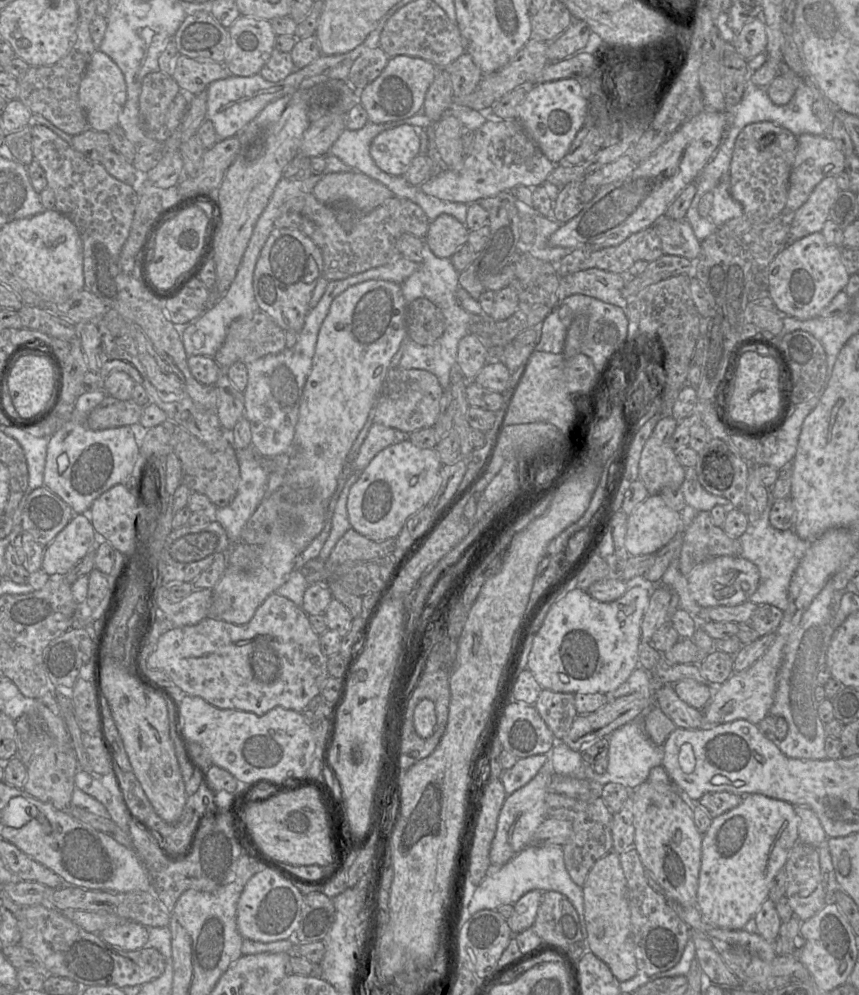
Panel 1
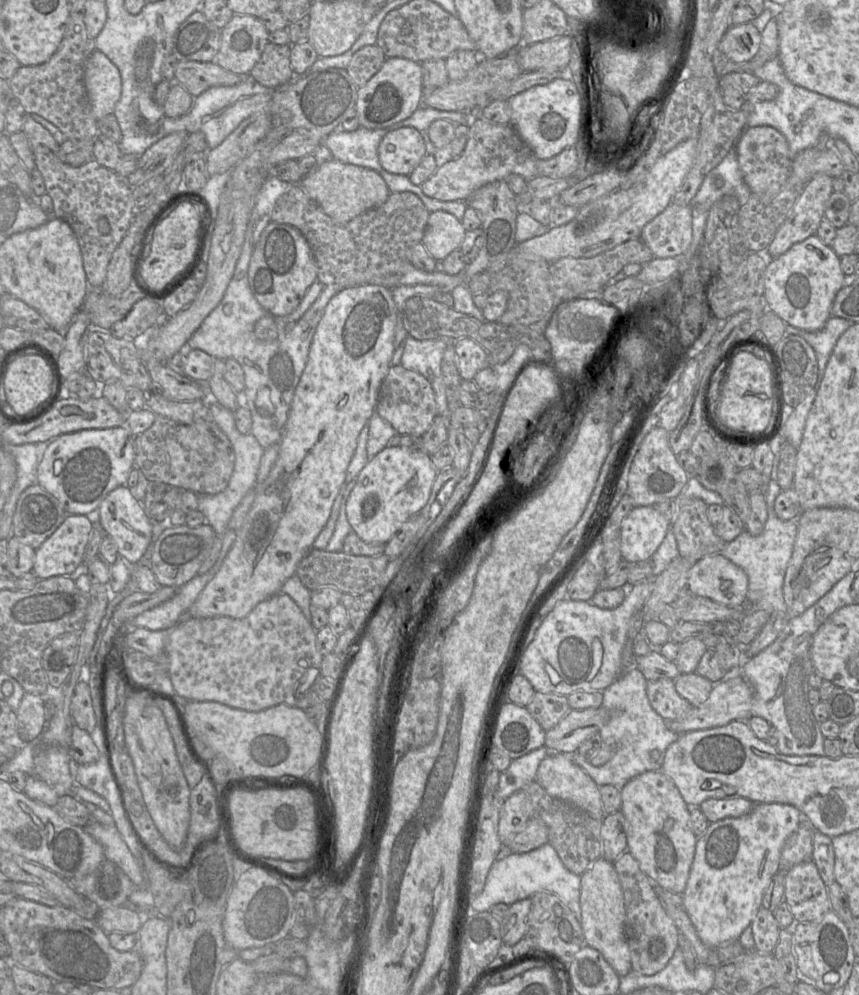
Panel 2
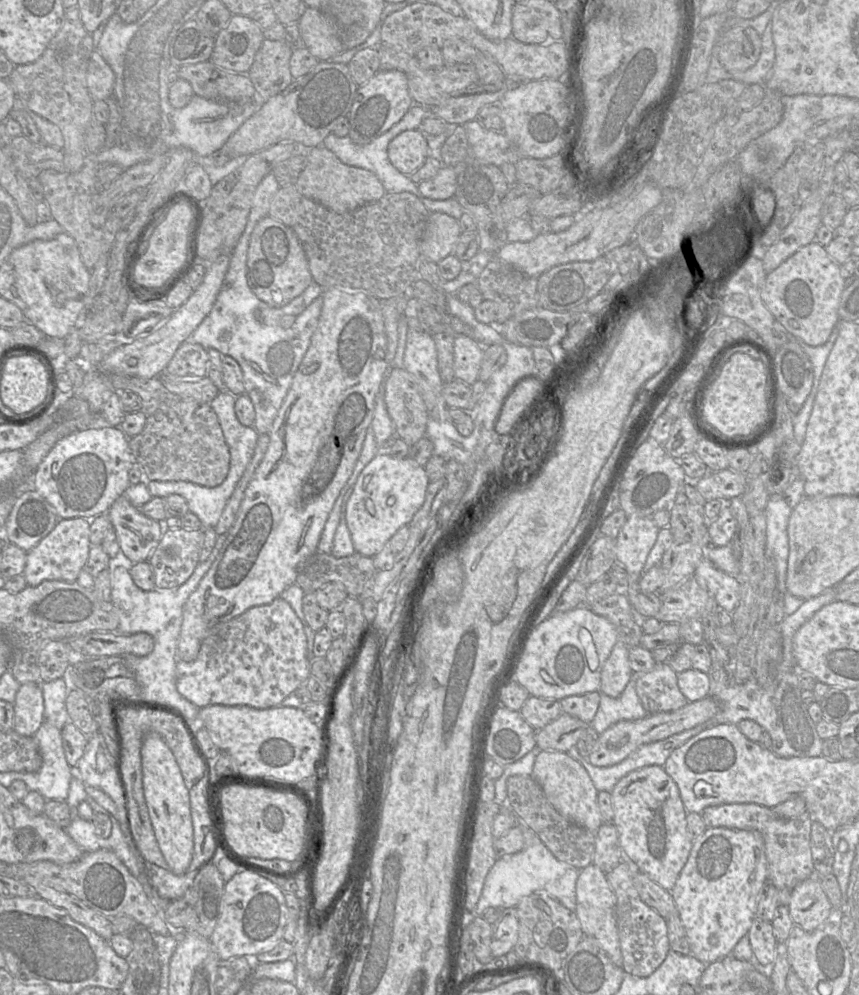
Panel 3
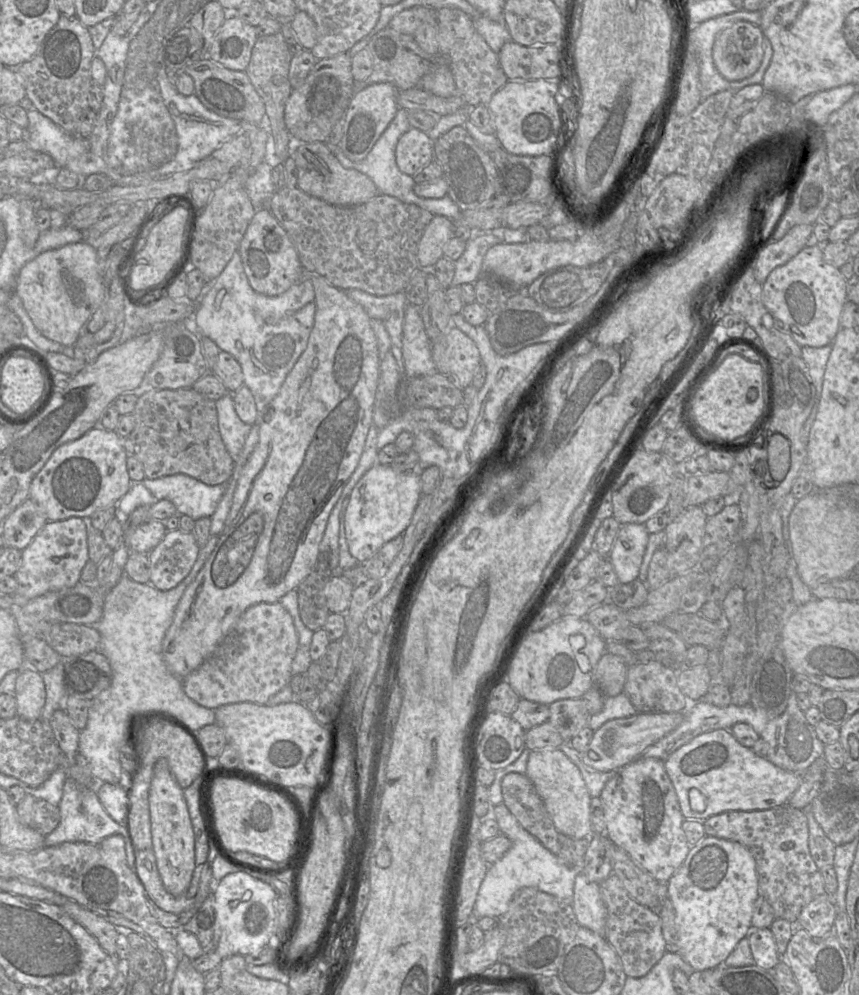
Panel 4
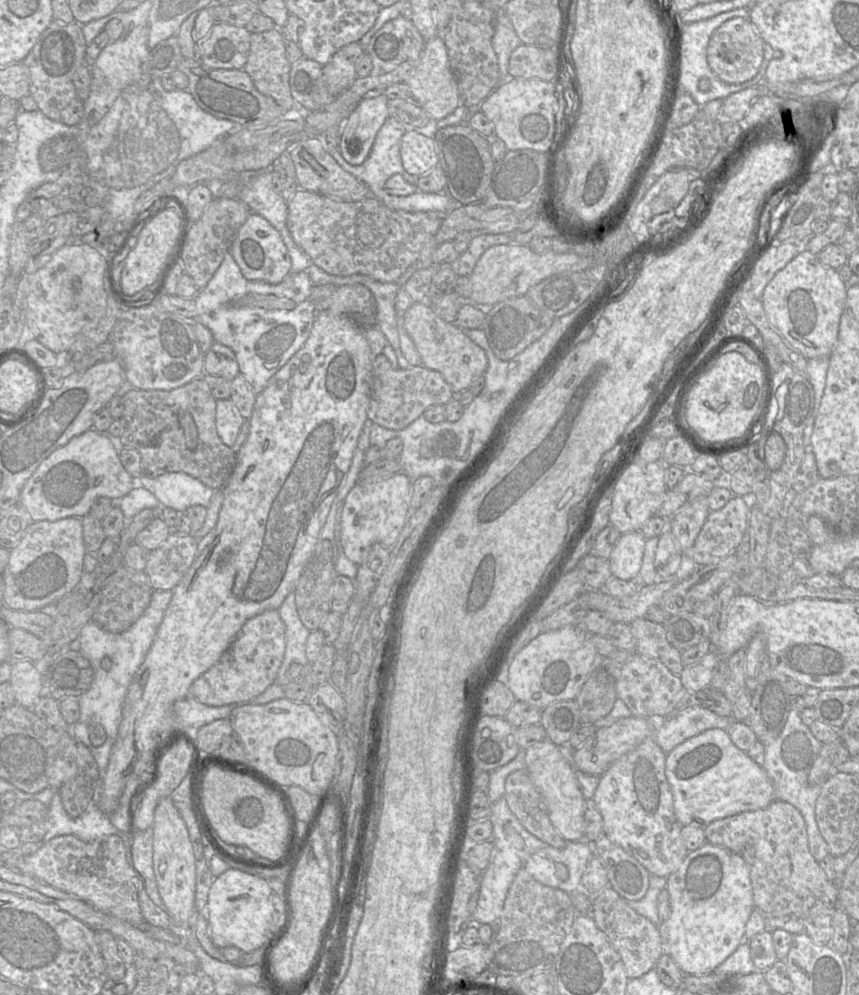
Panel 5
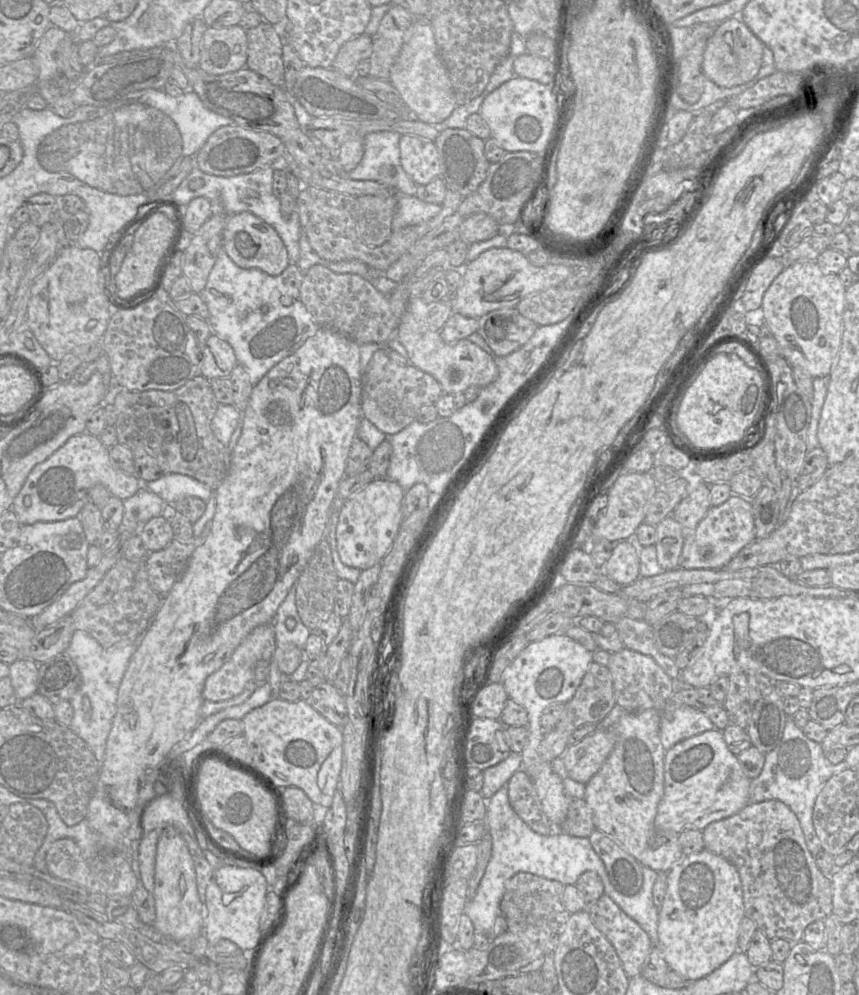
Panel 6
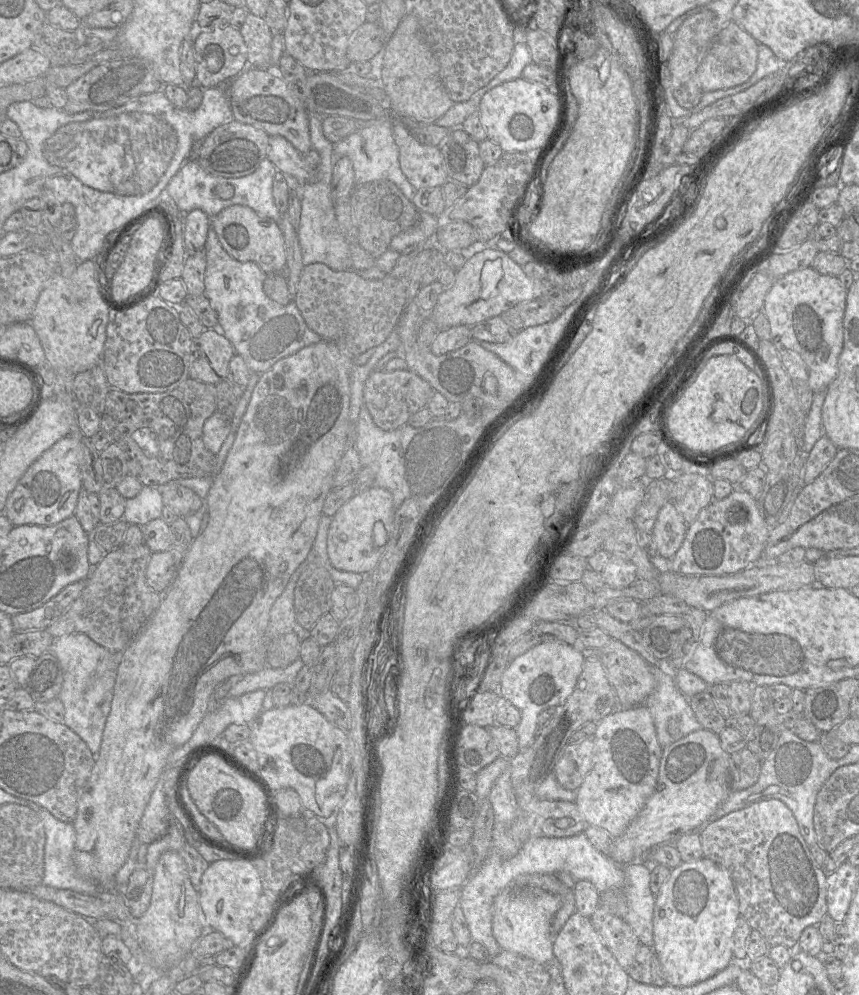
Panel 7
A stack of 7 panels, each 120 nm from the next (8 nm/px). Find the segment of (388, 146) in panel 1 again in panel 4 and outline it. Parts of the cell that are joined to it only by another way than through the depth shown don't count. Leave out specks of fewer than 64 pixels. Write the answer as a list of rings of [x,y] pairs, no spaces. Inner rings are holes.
[[[410,128],[398,140],[396,164],[401,172],[415,176],[427,167],[434,158],[434,141],[427,132]]]

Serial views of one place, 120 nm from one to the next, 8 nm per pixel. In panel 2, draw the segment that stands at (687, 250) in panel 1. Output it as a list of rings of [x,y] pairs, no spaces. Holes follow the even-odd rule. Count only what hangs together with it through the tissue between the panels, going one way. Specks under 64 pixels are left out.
[[[670,203],[644,226],[640,239],[656,258],[682,256],[692,241],[690,205],[679,206]]]

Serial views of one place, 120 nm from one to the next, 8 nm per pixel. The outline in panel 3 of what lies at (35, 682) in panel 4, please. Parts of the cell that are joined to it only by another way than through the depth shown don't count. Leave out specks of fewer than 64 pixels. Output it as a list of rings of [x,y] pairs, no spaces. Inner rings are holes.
[[[22,684],[14,703],[13,730],[22,736],[34,736],[44,716],[44,697],[41,685]]]

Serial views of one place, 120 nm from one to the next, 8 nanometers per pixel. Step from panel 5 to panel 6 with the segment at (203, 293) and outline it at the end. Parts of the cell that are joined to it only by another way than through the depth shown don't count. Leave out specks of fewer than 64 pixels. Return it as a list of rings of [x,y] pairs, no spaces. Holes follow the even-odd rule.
[[[222,249],[200,293],[208,307],[207,321],[212,333],[230,344],[237,363],[243,366],[253,386],[320,327],[299,300],[303,277],[296,263],[289,263],[278,276],[271,276],[258,268],[241,268]],[[283,295],[294,299],[291,306],[285,307],[280,303]],[[264,305],[268,306],[266,314],[261,311]]]

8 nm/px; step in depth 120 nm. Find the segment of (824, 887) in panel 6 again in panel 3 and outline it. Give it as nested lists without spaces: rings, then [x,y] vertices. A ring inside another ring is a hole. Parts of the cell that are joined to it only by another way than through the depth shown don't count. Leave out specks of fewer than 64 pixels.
[[[735,803],[709,806],[703,810],[702,817],[707,828],[758,831],[762,835],[767,859],[767,880],[777,888],[780,905],[788,906],[795,886],[815,876],[810,847],[812,819],[808,811],[794,819],[783,819],[771,808],[752,803]]]

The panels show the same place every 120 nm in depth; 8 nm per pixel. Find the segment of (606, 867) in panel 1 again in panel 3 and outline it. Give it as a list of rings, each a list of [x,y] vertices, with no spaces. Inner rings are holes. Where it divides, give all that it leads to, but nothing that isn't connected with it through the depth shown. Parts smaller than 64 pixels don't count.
[[[594,864],[580,871],[576,881],[575,913],[581,923],[584,936],[593,939],[615,965],[622,967],[623,957],[616,923],[616,896],[607,881],[606,874]]]

